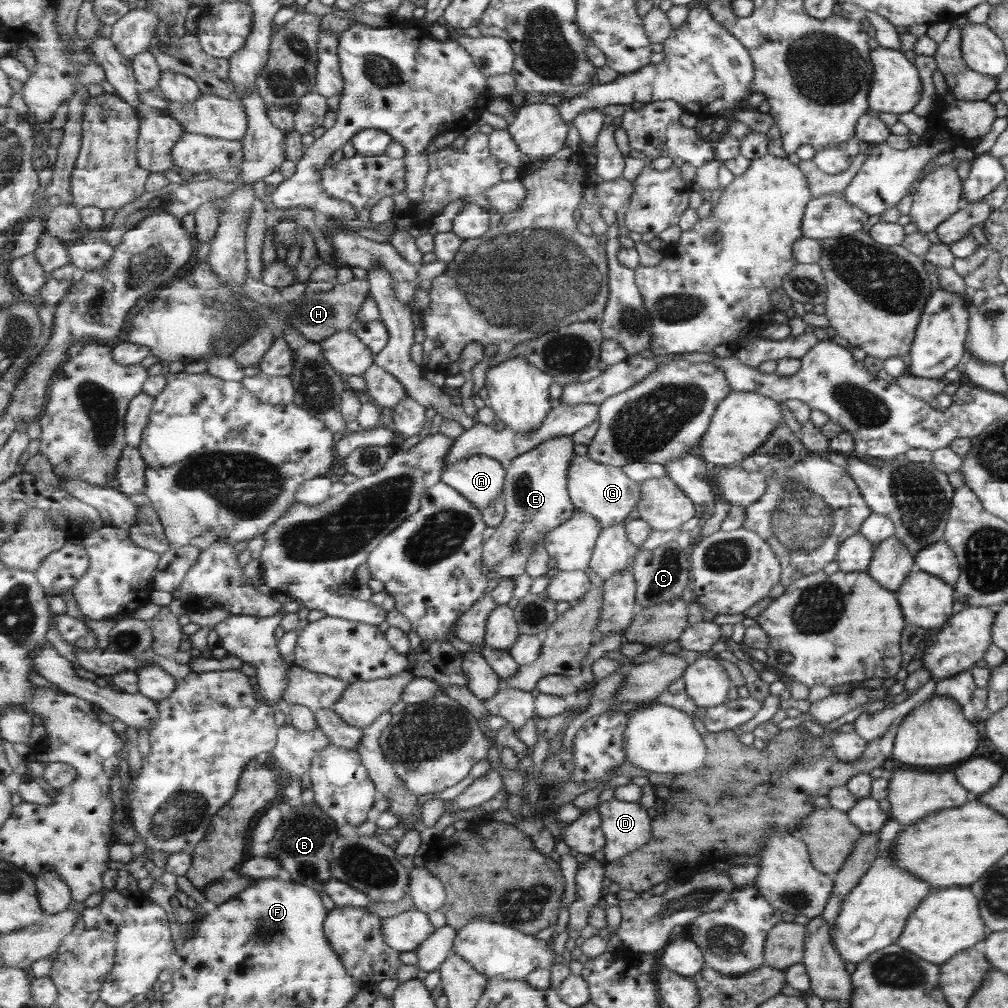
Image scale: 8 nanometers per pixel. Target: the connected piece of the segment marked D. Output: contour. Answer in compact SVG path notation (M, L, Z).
M609 800L597 806L607 842L606 863L621 860L645 846L652 837L652 819L638 801Z

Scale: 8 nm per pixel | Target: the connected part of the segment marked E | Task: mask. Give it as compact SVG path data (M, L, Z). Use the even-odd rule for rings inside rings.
M556 436L535 450L522 454L507 463L504 493L506 517L484 546L484 564L501 577L514 578L526 572L535 548L547 542L549 531L567 522L576 512L568 491L568 474L575 455L572 436Z

